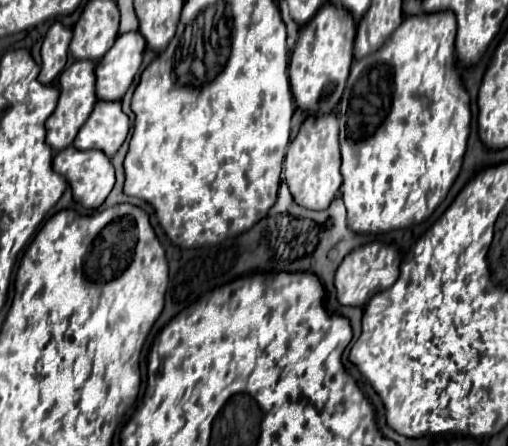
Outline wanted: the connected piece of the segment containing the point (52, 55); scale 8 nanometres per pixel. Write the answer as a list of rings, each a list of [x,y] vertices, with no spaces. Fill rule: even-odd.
[[[54,22],[42,44],[42,70],[38,80],[42,84],[52,84],[66,66],[68,60],[68,44],[72,38],[72,30],[60,22]]]

